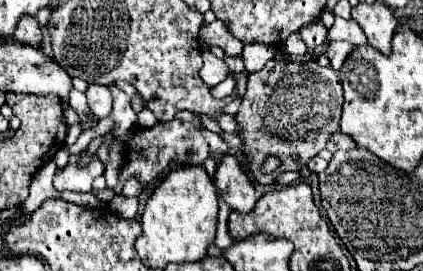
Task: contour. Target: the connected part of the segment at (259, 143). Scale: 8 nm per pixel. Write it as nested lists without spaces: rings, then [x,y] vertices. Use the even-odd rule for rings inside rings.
[[[268,60],[260,72],[248,74],[246,94],[242,96],[236,112],[236,122],[242,128],[242,150],[258,184],[268,186],[278,174],[304,168],[308,160],[326,146],[328,136],[338,130],[342,102],[344,96],[338,74],[332,68],[318,66],[316,62],[308,62],[304,74],[302,62],[280,64],[276,60]],[[268,156],[278,158],[282,164],[272,174],[262,174],[262,162]],[[292,156],[298,156],[298,162],[294,162]]]

